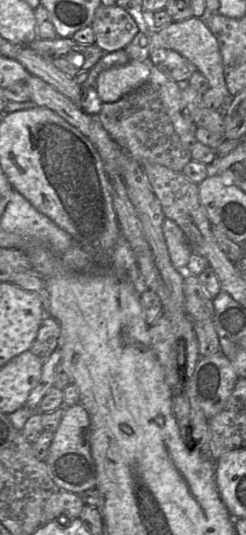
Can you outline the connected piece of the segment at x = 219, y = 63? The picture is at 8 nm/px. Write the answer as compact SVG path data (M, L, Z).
M192 16L183 21L173 21L167 26L152 31L151 48L167 48L177 51L197 67L207 79L209 87L217 89L224 96L224 107L230 97L223 71L223 61L218 41L204 20Z

